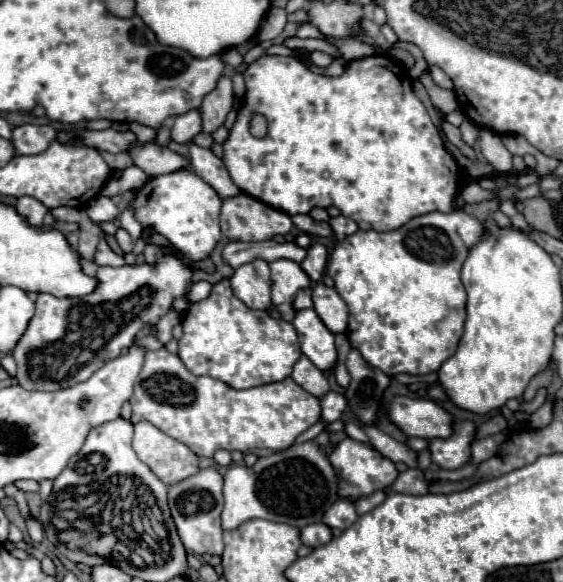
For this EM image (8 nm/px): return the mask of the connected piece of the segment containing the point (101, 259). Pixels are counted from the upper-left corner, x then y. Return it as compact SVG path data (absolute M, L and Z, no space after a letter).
M102 235L102 239L100 239L100 243L98 243L94 261L96 261L98 265L110 265L110 267L122 267L122 265L124 265L124 257L116 255L116 253L108 247L104 235Z

